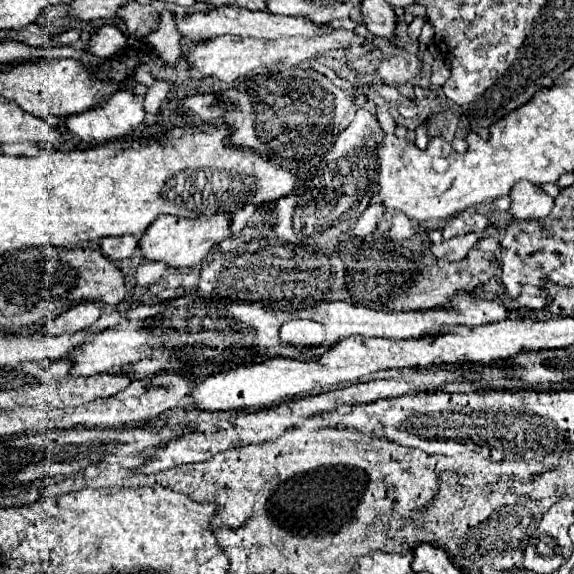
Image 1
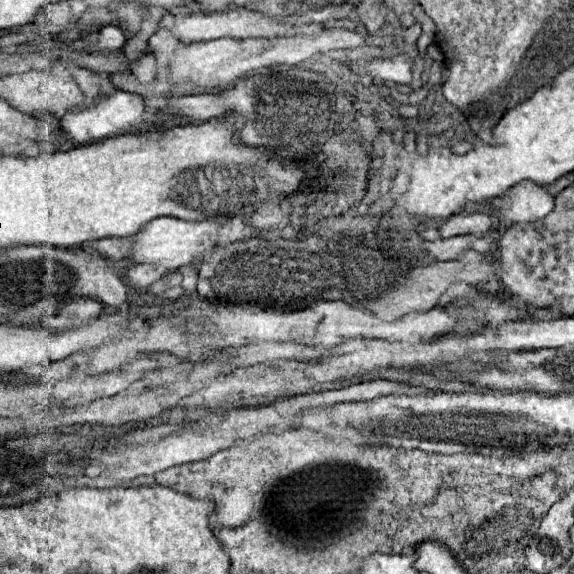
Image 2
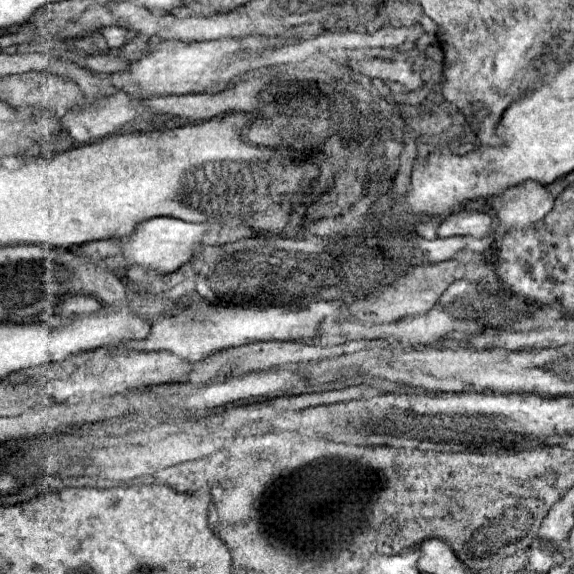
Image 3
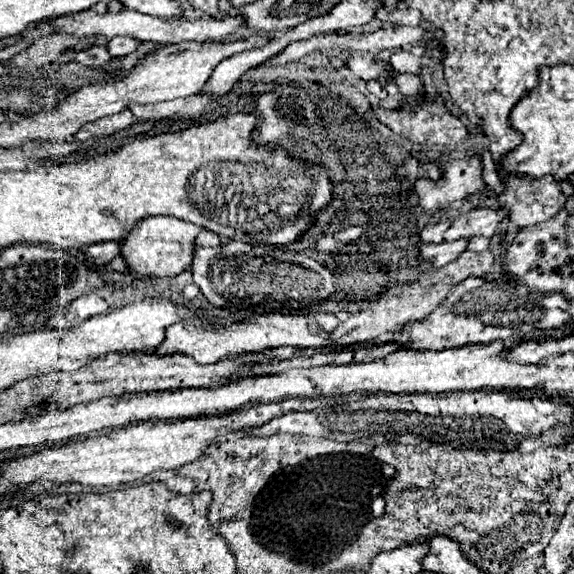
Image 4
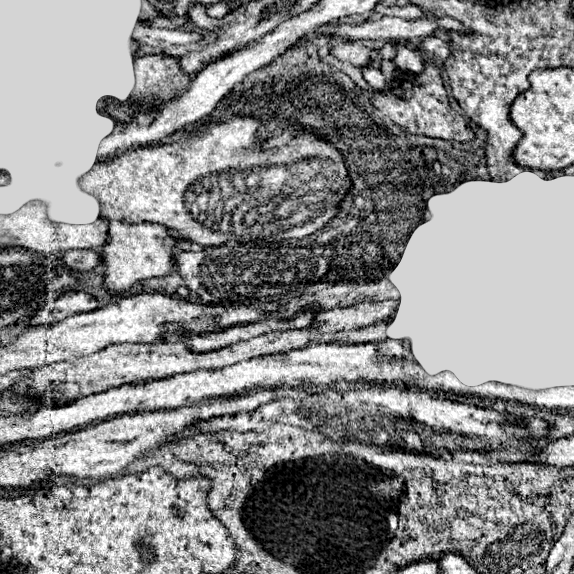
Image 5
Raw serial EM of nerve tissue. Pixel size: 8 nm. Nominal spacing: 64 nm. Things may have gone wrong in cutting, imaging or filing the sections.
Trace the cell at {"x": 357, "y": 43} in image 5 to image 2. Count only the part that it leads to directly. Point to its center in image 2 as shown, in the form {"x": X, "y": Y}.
{"x": 395, "y": 69}

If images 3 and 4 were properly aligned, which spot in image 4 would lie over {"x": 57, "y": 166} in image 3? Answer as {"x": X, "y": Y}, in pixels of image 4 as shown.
{"x": 65, "y": 168}

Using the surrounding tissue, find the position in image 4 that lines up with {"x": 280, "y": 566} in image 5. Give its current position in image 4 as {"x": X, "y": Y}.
{"x": 275, "y": 563}

